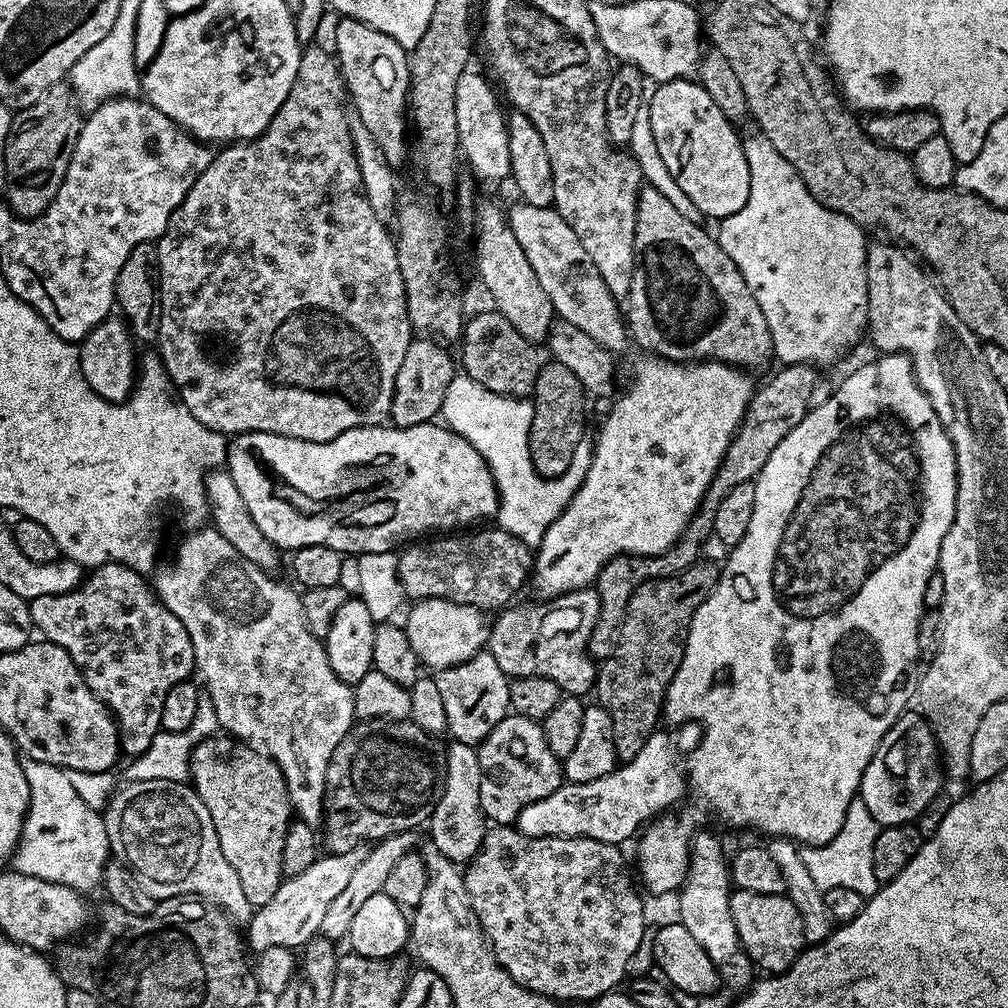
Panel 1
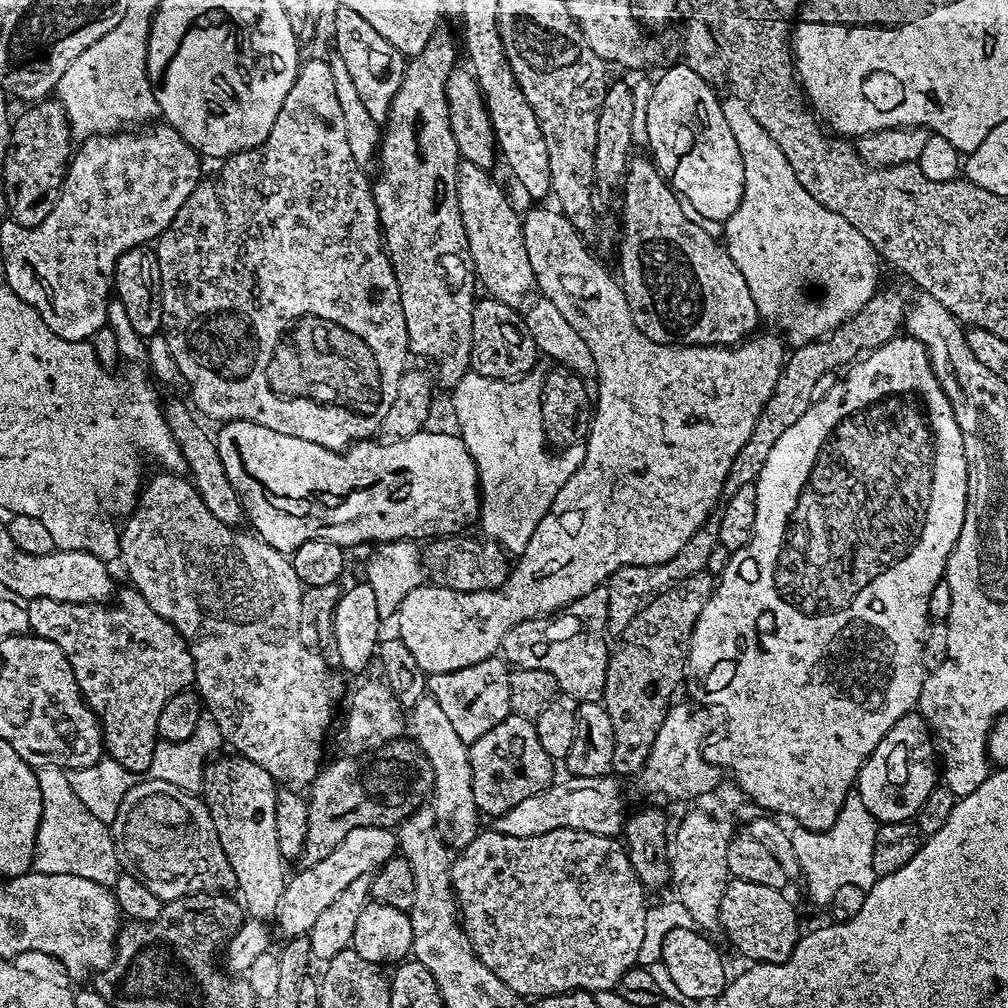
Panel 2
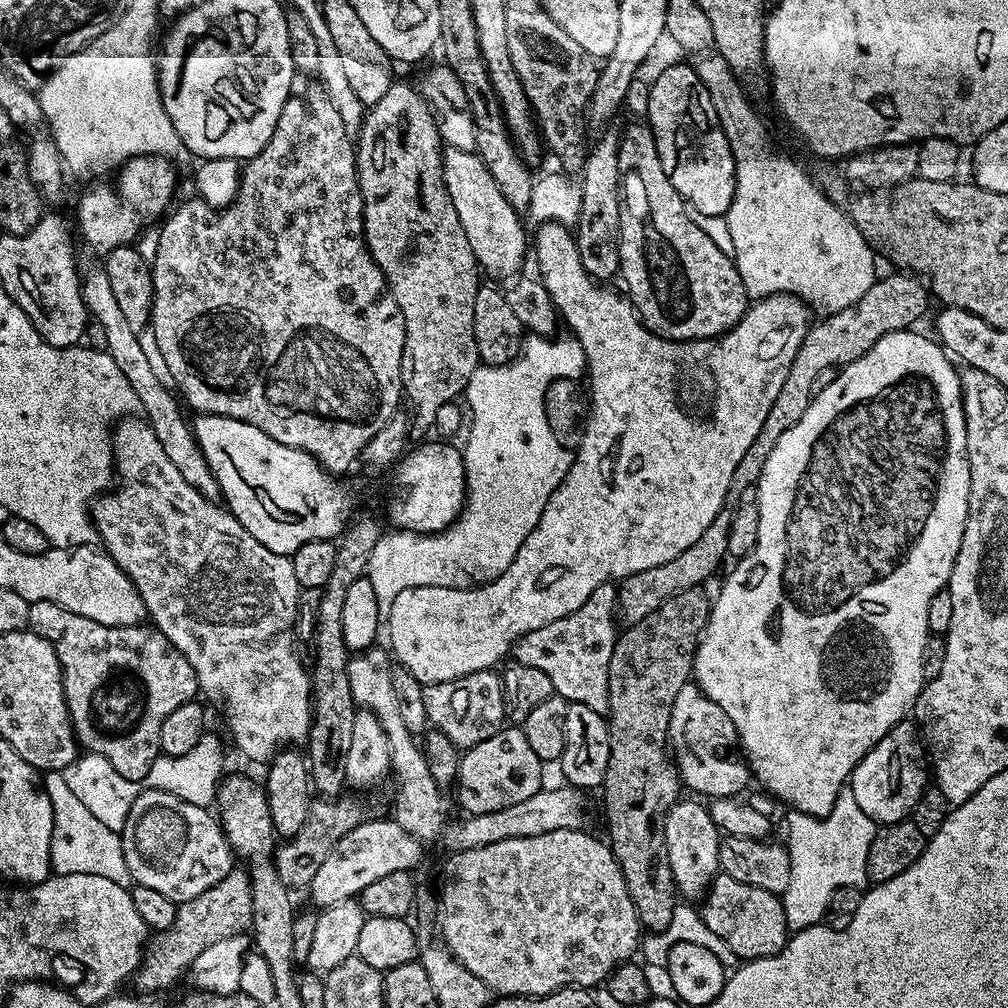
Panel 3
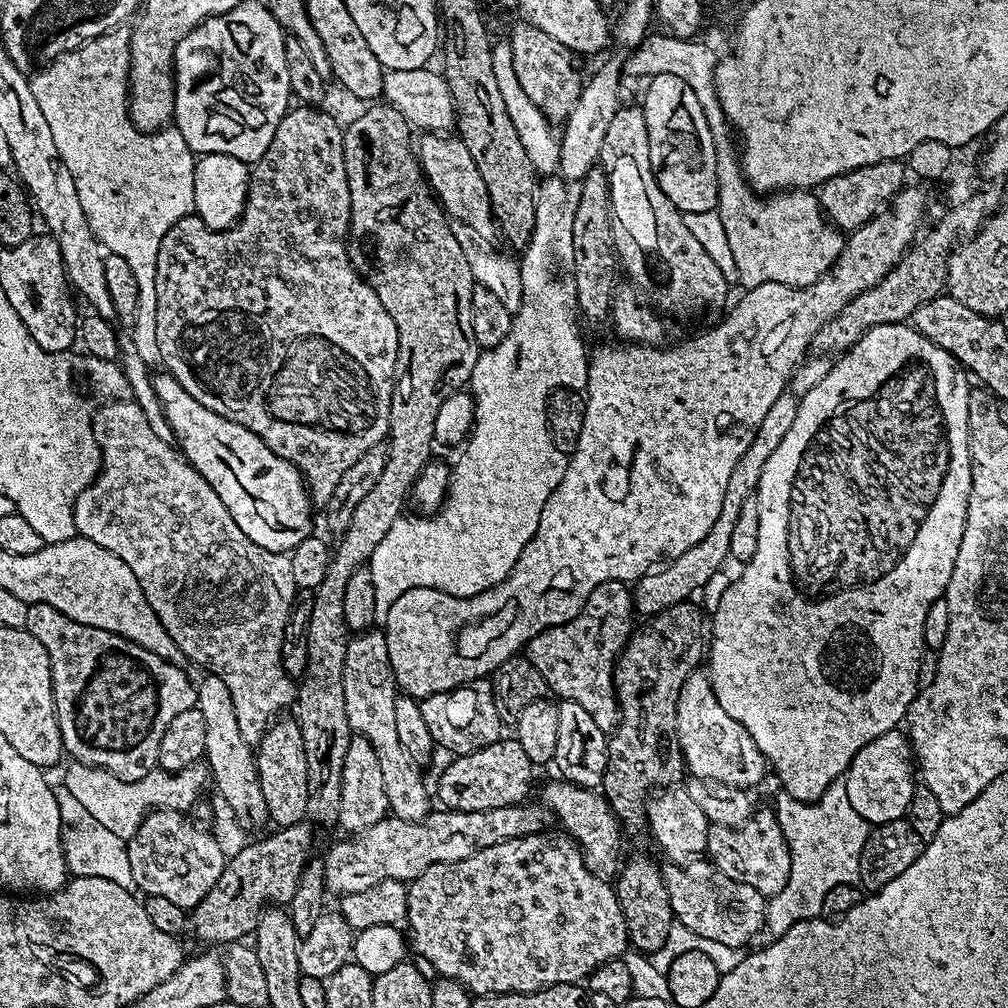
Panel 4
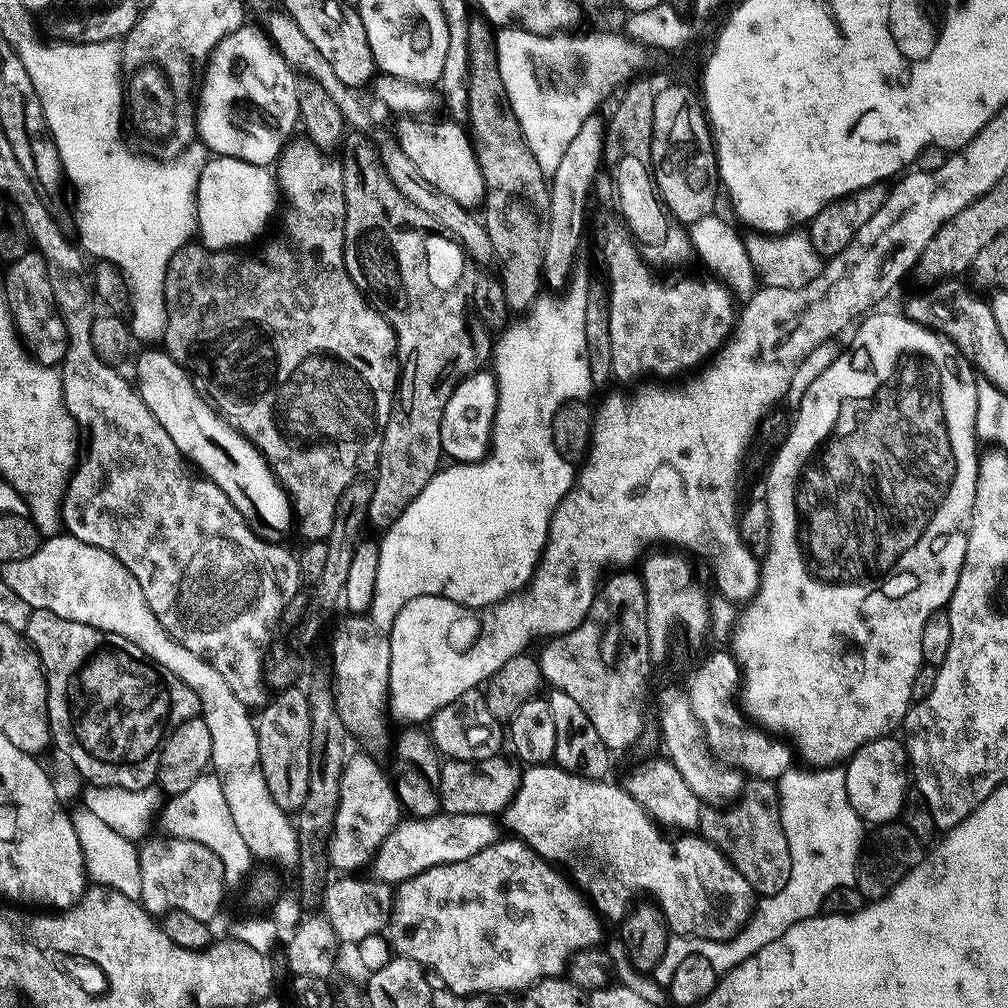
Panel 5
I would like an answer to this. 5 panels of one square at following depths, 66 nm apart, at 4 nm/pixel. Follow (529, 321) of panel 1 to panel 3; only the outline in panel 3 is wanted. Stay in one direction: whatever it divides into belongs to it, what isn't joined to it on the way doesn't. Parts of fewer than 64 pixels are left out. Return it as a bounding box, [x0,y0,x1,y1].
[442,148,530,276]

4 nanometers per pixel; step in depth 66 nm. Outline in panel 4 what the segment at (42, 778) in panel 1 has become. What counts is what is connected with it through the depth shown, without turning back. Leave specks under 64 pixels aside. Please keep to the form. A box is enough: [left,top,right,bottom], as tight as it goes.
[55,786,135,889]

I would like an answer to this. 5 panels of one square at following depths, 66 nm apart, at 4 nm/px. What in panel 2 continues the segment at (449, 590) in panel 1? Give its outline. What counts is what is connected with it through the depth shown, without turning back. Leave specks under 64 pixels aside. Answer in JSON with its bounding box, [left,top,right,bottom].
[422,534,510,592]

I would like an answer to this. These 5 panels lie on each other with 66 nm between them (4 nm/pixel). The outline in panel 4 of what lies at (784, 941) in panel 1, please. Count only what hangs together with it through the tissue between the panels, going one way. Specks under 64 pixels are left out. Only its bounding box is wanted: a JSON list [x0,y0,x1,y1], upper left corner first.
[662,858,766,948]

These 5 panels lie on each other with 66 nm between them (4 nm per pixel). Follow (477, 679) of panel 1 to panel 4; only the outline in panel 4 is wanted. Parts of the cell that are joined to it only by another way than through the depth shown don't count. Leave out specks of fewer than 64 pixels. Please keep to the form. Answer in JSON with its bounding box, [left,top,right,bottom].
[419,679,502,756]

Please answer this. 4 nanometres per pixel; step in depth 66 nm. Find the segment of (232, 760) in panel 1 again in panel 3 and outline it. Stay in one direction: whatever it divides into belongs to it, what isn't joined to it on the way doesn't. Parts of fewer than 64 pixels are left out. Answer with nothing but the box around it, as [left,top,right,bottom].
[216,775,294,933]

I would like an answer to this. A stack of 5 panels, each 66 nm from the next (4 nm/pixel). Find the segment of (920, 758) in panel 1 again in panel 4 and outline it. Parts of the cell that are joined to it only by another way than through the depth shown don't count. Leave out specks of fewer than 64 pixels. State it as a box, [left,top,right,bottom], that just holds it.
[843,730,918,826]

